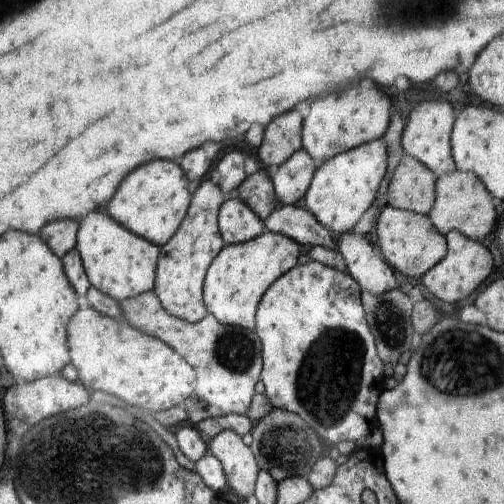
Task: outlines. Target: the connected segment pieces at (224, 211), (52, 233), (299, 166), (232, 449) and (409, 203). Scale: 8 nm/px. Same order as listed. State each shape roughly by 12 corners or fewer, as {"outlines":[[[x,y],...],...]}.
{"outlines":[[[226,198],[217,216],[225,245],[258,238],[265,224]],[[76,220],[46,224],[40,236],[59,258],[76,246]],[[297,150],[271,178],[280,202],[304,197],[317,166]],[[232,430],[208,441],[231,492],[254,494],[259,466]],[[405,154],[391,176],[387,204],[427,215],[436,179]]]}

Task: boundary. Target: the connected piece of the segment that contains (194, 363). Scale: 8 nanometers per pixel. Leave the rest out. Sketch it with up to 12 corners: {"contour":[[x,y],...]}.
{"contour":[[153,290],[124,321],[195,371],[190,422],[246,415],[263,367],[255,330],[186,322]]}

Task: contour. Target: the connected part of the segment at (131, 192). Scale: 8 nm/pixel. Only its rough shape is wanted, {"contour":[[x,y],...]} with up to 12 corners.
{"contour":[[174,162],[142,164],[106,212],[164,246],[192,194]]}

